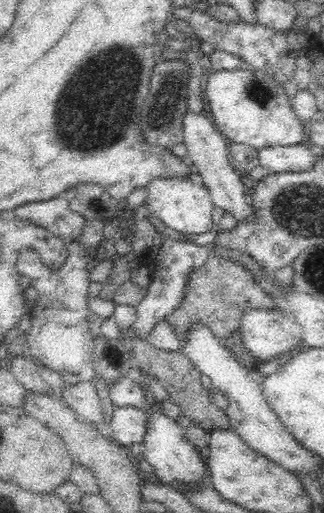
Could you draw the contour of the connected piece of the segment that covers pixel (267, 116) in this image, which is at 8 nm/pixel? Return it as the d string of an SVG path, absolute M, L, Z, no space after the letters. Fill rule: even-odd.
M243 64L237 69L208 71L203 88L208 115L228 144L245 144L258 150L306 142L308 125L297 118L285 88L265 72Z

